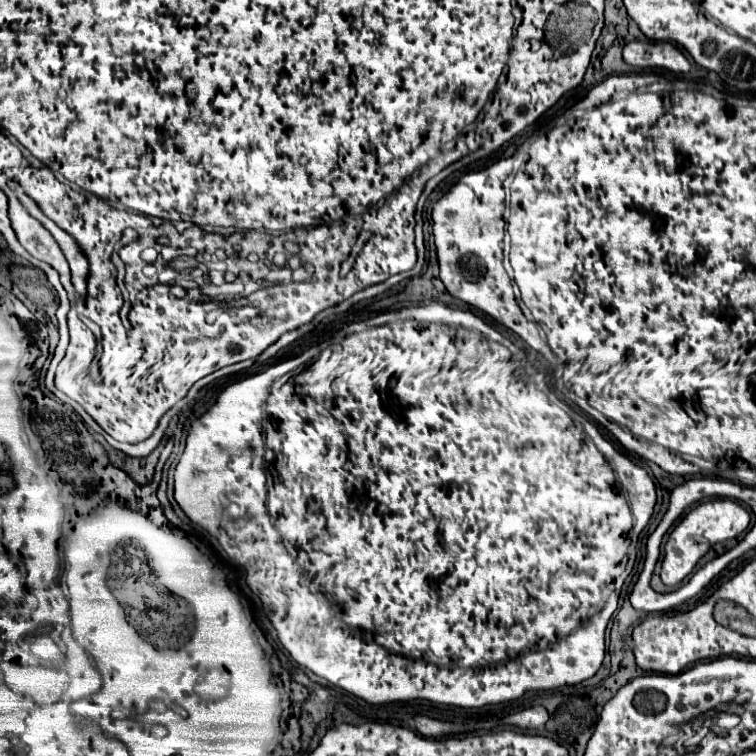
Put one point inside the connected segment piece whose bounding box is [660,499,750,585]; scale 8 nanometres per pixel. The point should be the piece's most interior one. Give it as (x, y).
(710, 522)

